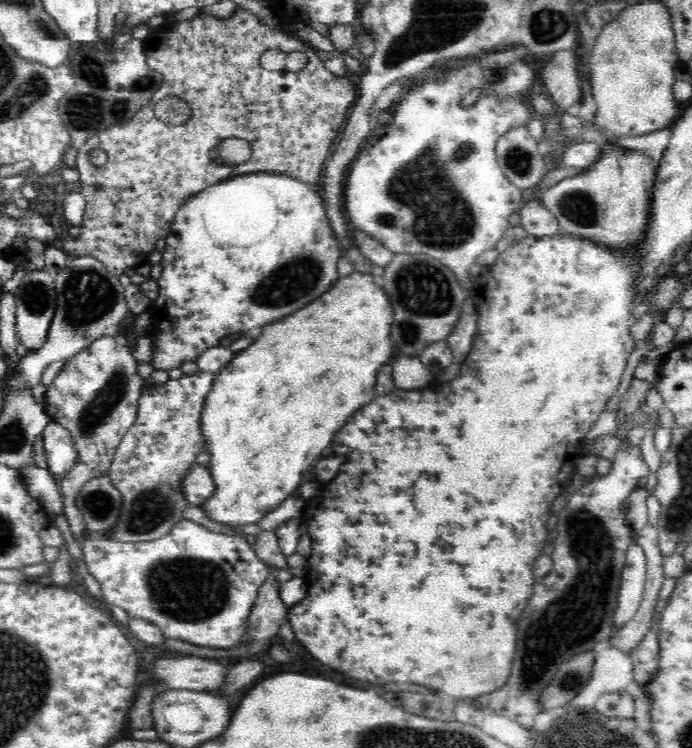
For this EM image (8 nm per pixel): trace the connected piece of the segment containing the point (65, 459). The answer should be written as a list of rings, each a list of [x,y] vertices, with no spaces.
[[[51,420],[41,437],[47,456],[48,470],[54,479],[61,479],[77,463],[77,452],[71,434],[64,426]]]

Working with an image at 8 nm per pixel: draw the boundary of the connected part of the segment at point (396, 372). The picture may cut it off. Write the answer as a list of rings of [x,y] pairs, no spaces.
[[[398,356],[393,362],[393,379],[398,389],[424,388],[430,380],[430,372],[422,366],[418,356]]]

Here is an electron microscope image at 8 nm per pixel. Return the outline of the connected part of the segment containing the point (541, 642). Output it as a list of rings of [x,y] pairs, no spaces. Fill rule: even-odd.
[[[623,440],[621,449],[612,460],[612,466],[608,474],[596,475],[587,483],[583,483],[578,492],[574,492],[563,510],[558,513],[556,530],[558,536],[550,540],[555,548],[551,558],[553,567],[550,574],[542,577],[540,582],[535,582],[533,593],[524,611],[528,630],[524,628],[522,634],[518,634],[518,652],[514,658],[514,666],[510,672],[510,680],[496,692],[478,696],[478,704],[482,708],[490,708],[496,714],[500,714],[519,722],[528,730],[534,728],[534,718],[542,712],[540,694],[546,688],[546,684],[554,678],[555,672],[567,660],[584,651],[595,648],[601,640],[610,640],[613,636],[613,614],[619,596],[619,584],[621,572],[625,567],[627,550],[635,540],[632,536],[632,528],[626,521],[626,500],[638,488],[638,480],[646,478],[650,473],[642,456],[640,446],[634,447],[628,441]]]

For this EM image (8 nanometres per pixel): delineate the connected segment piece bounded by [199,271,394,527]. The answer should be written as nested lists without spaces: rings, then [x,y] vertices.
[[[354,271],[350,276],[338,277],[338,280],[332,284],[332,288],[322,294],[318,300],[314,300],[312,304],[308,304],[306,308],[300,308],[298,312],[266,326],[260,328],[255,333],[254,342],[242,351],[235,352],[236,356],[232,358],[232,362],[222,367],[222,370],[215,375],[212,388],[206,394],[204,400],[204,408],[202,408],[200,419],[202,419],[202,435],[206,436],[208,442],[208,452],[212,454],[212,462],[210,462],[210,473],[216,485],[215,494],[207,498],[204,505],[199,507],[204,510],[206,516],[213,521],[228,525],[229,527],[238,527],[248,524],[256,525],[264,515],[273,512],[288,497],[298,492],[299,486],[302,484],[302,470],[310,470],[322,450],[326,446],[331,446],[336,432],[338,432],[346,421],[358,410],[364,408],[366,404],[370,404],[374,400],[376,391],[376,370],[382,364],[388,364],[392,354],[394,354],[394,342],[390,340],[390,324],[394,320],[394,312],[392,312],[392,304],[388,300],[388,294],[382,292],[382,288],[372,279],[372,274],[362,274]]]

